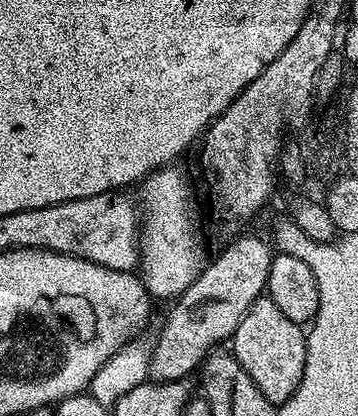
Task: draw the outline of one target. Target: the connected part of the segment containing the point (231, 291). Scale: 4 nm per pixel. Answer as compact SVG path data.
M256 234L236 238L204 271L175 299L172 312L160 332L156 347L148 355L148 376L153 382L178 382L189 377L191 370L199 371L208 355L227 343L242 324L242 316L267 291L270 264L274 257L271 241Z

